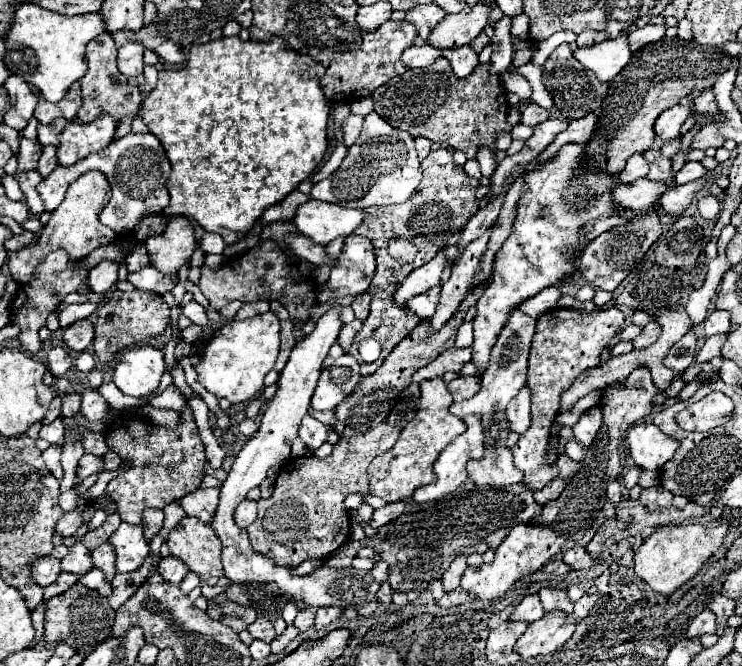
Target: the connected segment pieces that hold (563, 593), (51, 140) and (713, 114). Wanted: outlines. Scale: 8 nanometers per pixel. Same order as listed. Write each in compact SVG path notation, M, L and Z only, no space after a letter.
M541 588L539 598L541 598L541 604L543 604L545 612L551 612L555 608L559 608L567 614L573 612L573 602L569 600L567 590L563 590L563 588Z
M57 118L57 122L53 122L53 124L49 124L49 126L39 124L39 136L37 136L37 140L39 140L43 146L47 146L47 144L57 146L57 144L59 144L59 134L65 130L67 122L69 122L69 120L65 120L65 118Z
M705 90L701 92L697 98L695 98L695 104L693 104L693 112L695 112L695 126L697 128L703 128L711 122L717 122L717 124L725 124L725 116L719 112L719 106L715 102L715 94L713 90Z

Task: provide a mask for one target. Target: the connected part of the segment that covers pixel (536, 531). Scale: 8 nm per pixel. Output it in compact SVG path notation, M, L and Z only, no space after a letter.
M525 522L517 524L511 528L507 538L499 544L495 552L495 560L491 564L481 564L481 566L467 566L463 578L461 578L461 590L473 592L479 598L491 600L503 596L515 580L519 580L525 574L531 574L539 570L543 564L547 564L565 544L565 538L559 538L551 528L535 524L535 522Z

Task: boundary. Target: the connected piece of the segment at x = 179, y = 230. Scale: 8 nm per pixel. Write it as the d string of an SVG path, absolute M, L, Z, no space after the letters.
M185 216L169 218L161 234L153 234L145 240L145 248L151 264L163 274L175 274L181 264L191 260L195 250L195 236L191 222Z

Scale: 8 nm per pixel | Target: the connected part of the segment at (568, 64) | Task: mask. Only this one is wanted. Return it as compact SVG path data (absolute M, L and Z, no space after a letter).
M569 44L557 46L553 50L553 54L547 58L547 62L543 64L543 84L551 92L551 96L555 100L555 106L563 112L565 118L571 118L571 120L587 116L589 112L595 112L595 100L603 100L605 90L607 90L607 86L601 86L597 82L597 78L593 78L593 74L589 74L589 70L585 70L571 56Z

